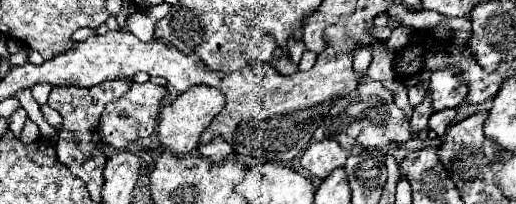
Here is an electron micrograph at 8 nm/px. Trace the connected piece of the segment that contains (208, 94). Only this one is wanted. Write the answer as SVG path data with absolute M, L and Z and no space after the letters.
M197 85L191 87L189 91L181 93L173 103L161 109L159 113L159 123L157 123L157 139L163 147L169 151L175 151L177 155L187 155L197 149L199 139L203 129L213 121L213 117L223 109L225 97L221 95L219 89L207 87L207 85Z

